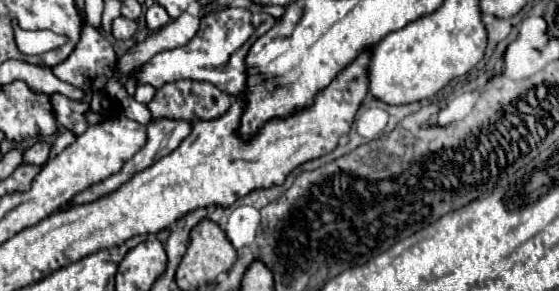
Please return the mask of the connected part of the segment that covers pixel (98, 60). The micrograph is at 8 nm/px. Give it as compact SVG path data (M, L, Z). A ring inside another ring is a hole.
M83 25L83 31L81 31L81 39L77 43L77 47L73 49L73 53L61 63L61 65L55 65L53 67L53 73L61 79L61 81L67 81L79 89L85 91L85 99L83 101L71 101L59 93L53 93L51 95L51 103L53 103L53 109L55 109L55 117L59 123L63 123L63 127L71 129L73 133L81 135L85 133L87 127L103 121L109 117L109 109L111 109L111 101L105 93L105 79L107 75L113 71L117 63L117 57L115 57L115 51L113 47L103 39L103 35L91 27L91 25Z

